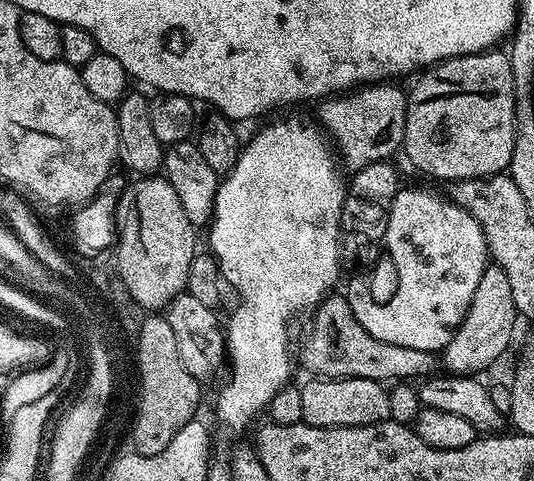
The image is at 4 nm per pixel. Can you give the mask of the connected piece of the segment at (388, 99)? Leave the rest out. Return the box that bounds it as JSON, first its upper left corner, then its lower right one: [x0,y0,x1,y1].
[317,82,408,170]

